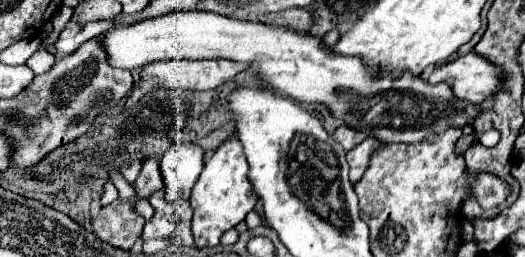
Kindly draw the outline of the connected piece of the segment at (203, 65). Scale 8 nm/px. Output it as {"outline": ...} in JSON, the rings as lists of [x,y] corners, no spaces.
{"outline":[[[203,59],[203,61],[167,61],[149,63],[143,67],[141,77],[159,77],[161,85],[167,89],[201,89],[209,91],[225,81],[233,79],[237,73],[247,69],[247,63],[235,63],[229,59]]]}

